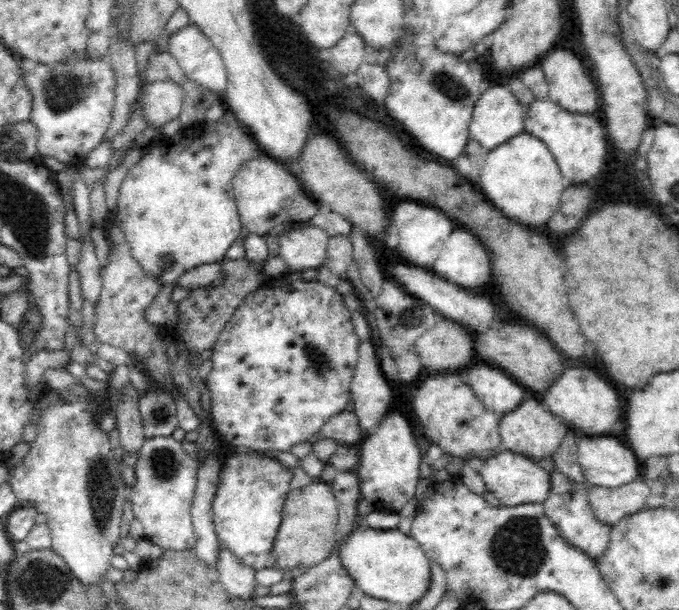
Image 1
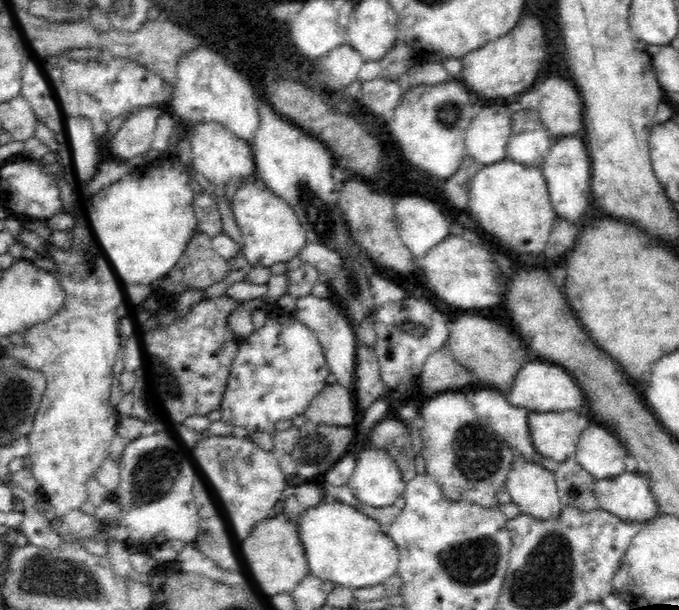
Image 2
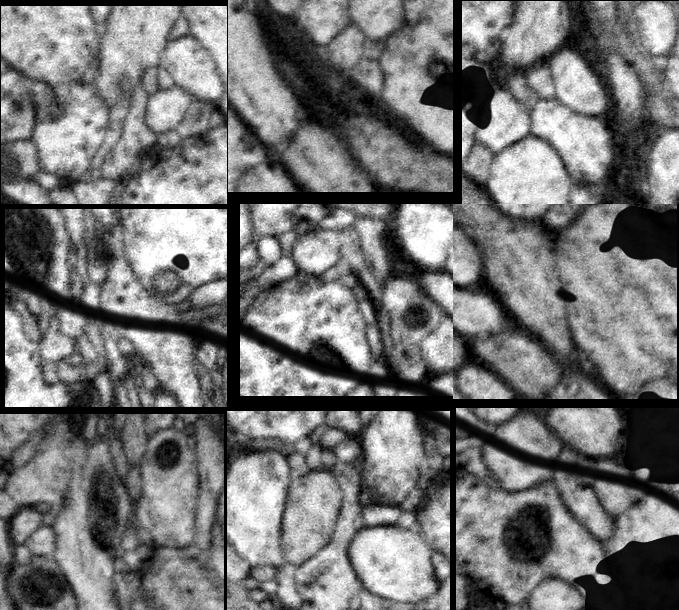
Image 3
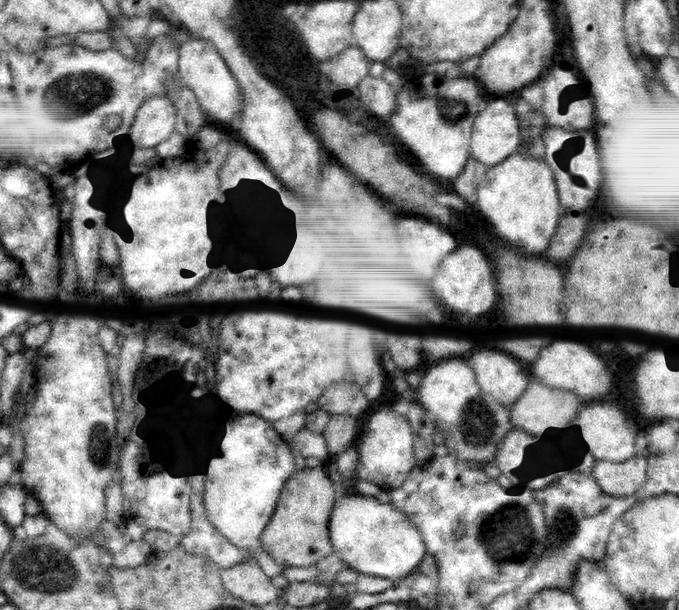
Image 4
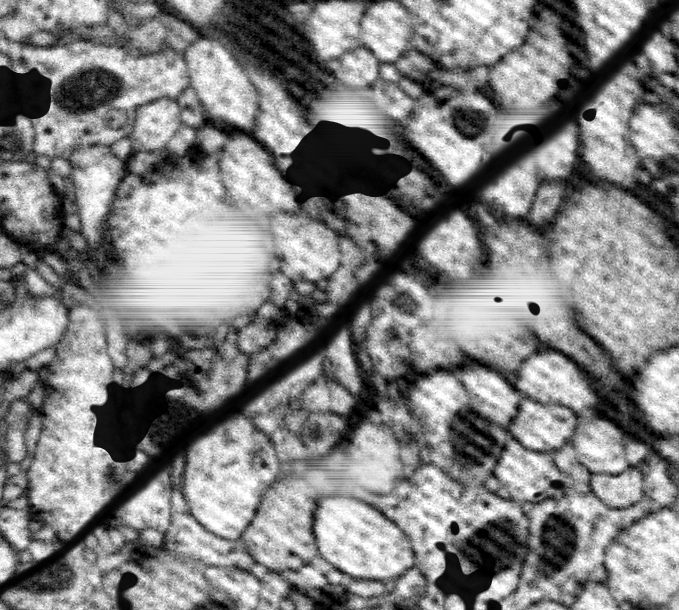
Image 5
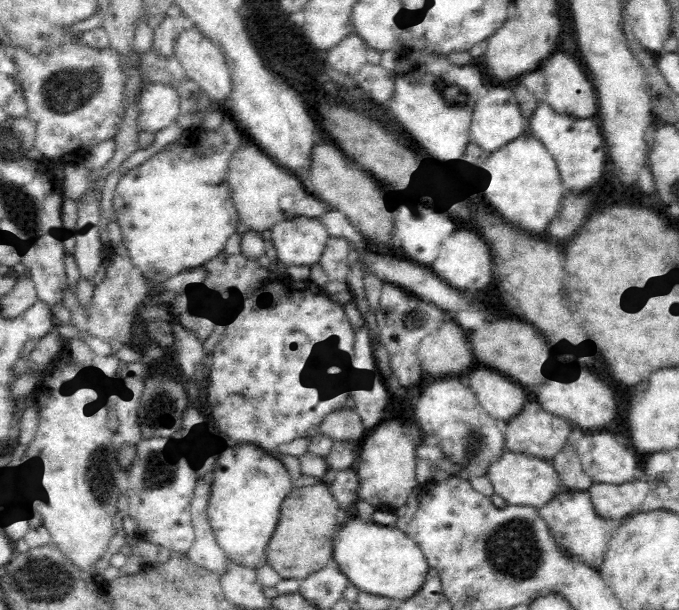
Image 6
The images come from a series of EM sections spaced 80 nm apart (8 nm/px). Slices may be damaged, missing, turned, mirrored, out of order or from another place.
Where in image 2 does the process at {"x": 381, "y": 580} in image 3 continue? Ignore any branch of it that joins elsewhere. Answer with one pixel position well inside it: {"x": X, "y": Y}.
{"x": 344, "y": 546}

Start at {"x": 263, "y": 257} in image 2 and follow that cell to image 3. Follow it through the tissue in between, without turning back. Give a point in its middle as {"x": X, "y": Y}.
{"x": 319, "y": 250}

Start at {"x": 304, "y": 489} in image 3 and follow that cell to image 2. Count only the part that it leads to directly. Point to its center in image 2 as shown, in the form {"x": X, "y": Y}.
{"x": 269, "y": 563}

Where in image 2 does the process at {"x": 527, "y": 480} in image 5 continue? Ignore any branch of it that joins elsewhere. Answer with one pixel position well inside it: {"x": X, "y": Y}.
{"x": 534, "y": 490}

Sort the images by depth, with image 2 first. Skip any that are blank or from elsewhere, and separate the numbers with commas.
2, 5, 4, 6, 1, 3

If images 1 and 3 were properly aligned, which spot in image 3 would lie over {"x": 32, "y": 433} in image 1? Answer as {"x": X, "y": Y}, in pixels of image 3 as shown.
{"x": 33, "y": 429}

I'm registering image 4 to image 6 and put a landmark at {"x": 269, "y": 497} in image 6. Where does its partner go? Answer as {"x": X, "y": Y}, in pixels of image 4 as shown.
{"x": 270, "y": 479}

